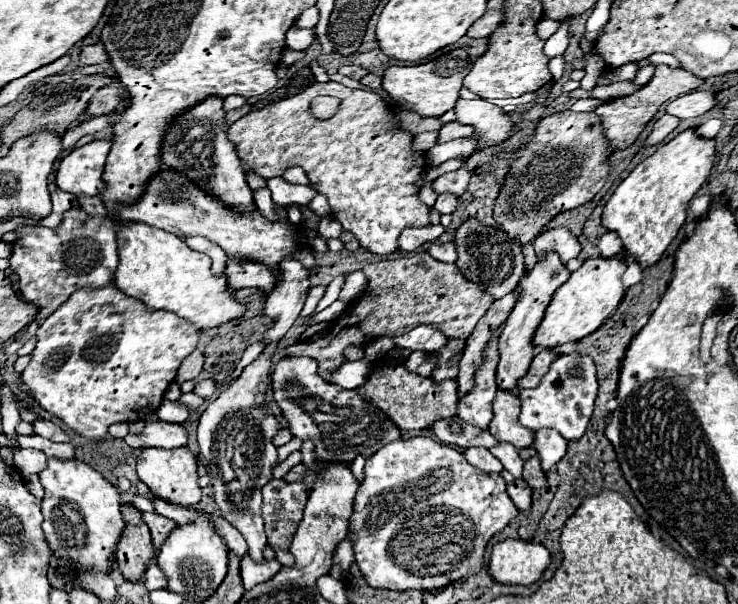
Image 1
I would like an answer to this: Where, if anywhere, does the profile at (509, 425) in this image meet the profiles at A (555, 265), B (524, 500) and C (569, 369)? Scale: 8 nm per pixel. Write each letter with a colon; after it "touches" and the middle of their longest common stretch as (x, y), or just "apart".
A: touches (508, 391)
B: apart
C: touches (519, 414)

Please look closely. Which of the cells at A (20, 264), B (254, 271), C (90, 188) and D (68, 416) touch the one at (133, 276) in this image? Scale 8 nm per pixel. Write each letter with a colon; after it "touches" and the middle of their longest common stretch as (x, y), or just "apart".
A: touches (117, 253)
B: touches (228, 282)
C: apart
D: touches (156, 310)

